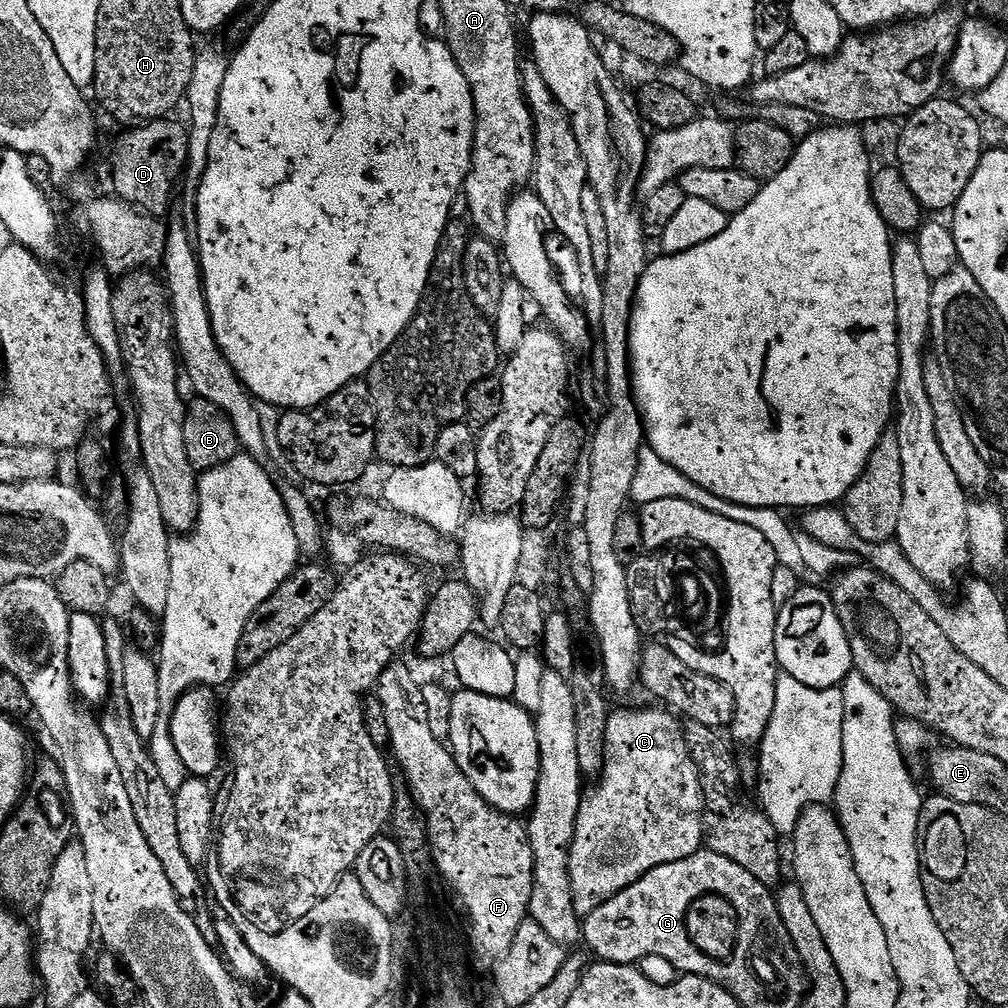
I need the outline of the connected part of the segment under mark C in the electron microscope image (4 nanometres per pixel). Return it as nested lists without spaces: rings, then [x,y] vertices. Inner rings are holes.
[[[663,707],[656,708],[624,708],[621,712],[613,711],[608,717],[606,726],[606,738],[604,739],[604,768],[599,774],[596,784],[583,793],[578,818],[576,819],[576,829],[574,838],[570,846],[570,858],[568,859],[568,869],[570,870],[570,890],[574,898],[574,910],[582,918],[587,918],[602,902],[614,898],[622,890],[626,890],[638,878],[642,878],[650,870],[654,870],[663,864],[678,862],[679,860],[688,860],[695,852],[701,851],[705,843],[704,835],[704,791],[700,785],[700,775],[696,769],[696,763],[692,760],[692,755],[688,749],[688,738],[686,728],[678,719],[677,713],[671,710],[665,710]]]

